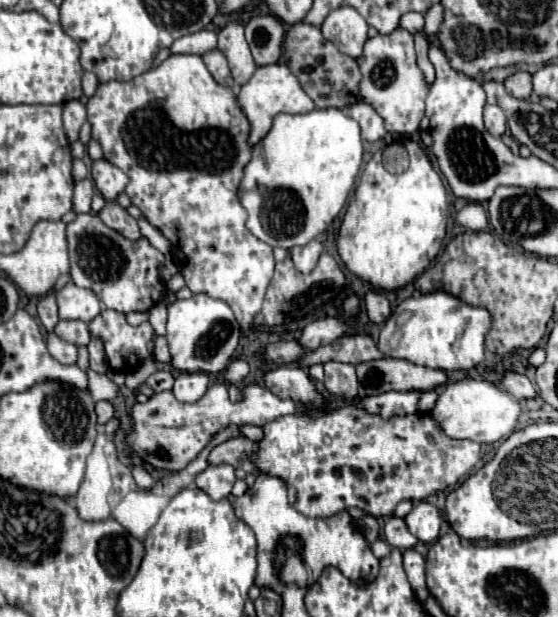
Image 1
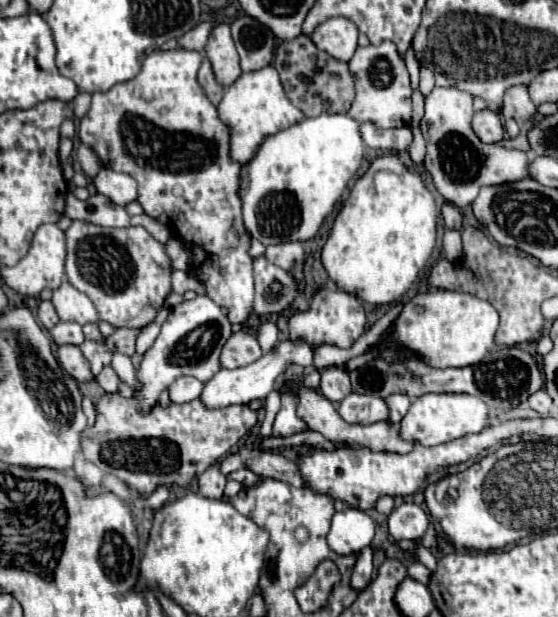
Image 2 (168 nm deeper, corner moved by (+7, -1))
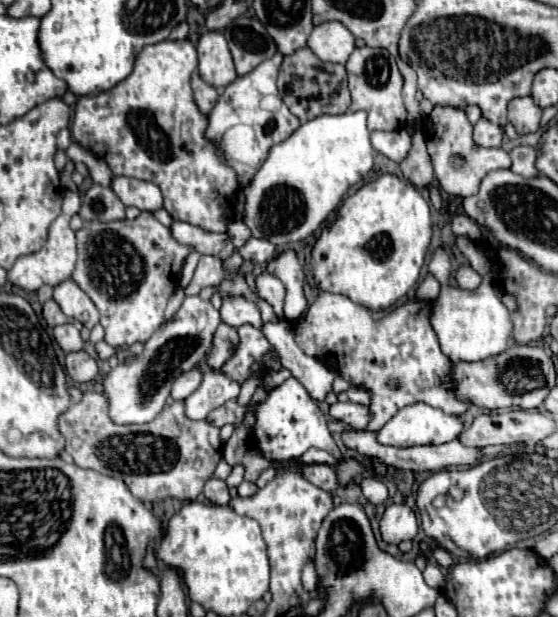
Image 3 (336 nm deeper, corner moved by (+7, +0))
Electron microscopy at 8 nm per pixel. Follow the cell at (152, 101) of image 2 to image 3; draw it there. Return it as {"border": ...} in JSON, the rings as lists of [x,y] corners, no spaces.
{"border":[[[162,41],[158,45],[146,45],[136,57],[130,77],[120,81],[114,89],[102,91],[92,97],[80,97],[74,111],[72,135],[84,147],[102,157],[114,175],[126,175],[140,181],[154,181],[162,189],[164,209],[176,221],[198,225],[204,231],[226,233],[228,209],[234,209],[236,193],[240,189],[236,171],[218,157],[218,147],[206,137],[208,115],[204,115],[194,103],[190,75],[198,67],[196,45],[184,41]]]}

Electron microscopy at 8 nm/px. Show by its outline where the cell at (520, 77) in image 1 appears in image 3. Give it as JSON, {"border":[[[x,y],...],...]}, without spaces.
{"border":[[[516,97],[508,105],[508,121],[516,127],[518,135],[538,131],[540,117],[542,117],[542,107],[538,107],[532,97]]]}

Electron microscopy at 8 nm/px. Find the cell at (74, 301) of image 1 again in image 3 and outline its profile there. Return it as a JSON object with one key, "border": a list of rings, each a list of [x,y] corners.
{"border":[[[66,279],[64,283],[54,287],[54,301],[60,305],[66,317],[80,321],[88,329],[92,329],[100,319],[92,299],[72,279]]]}

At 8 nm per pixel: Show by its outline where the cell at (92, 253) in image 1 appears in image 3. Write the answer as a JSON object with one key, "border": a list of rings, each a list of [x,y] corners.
{"border":[[[146,211],[132,221],[132,227],[128,219],[110,223],[88,223],[76,231],[76,239],[78,239],[78,263],[72,273],[72,279],[98,307],[100,325],[106,331],[104,341],[112,347],[130,347],[136,341],[146,343],[164,323],[166,303],[174,293],[174,289],[178,287],[178,279],[174,275],[180,275],[182,263],[190,253],[190,247],[178,245],[172,239],[170,229],[158,223],[152,217],[152,213]]]}

